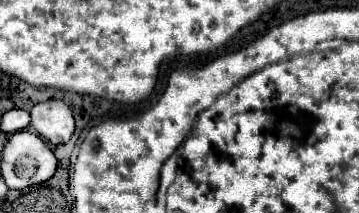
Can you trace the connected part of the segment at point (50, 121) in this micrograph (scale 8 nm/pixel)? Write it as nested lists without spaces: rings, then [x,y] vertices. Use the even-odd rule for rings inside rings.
[[[50,99],[32,107],[34,131],[54,145],[64,145],[74,133],[72,109],[58,99]]]

